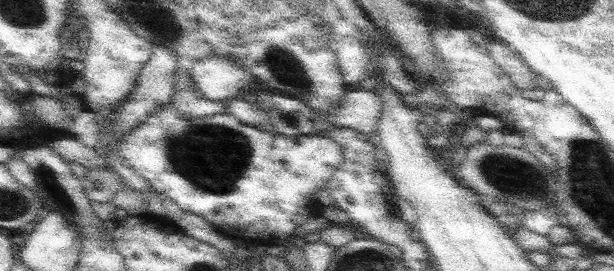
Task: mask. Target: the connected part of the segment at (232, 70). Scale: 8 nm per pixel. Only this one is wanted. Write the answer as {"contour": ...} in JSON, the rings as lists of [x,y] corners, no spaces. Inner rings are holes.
{"contour":[[[216,54],[199,60],[191,70],[191,77],[206,100],[232,102],[242,88],[255,80],[246,67],[236,61]]]}

